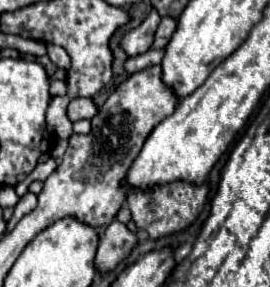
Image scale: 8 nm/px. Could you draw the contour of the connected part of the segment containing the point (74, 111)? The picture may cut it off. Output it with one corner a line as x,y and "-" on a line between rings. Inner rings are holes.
73,98
69,102
69,108
67,108
67,114
69,114
69,118
73,122
81,120
81,118
91,120
97,112
99,112
99,108
97,108
97,104
91,98

